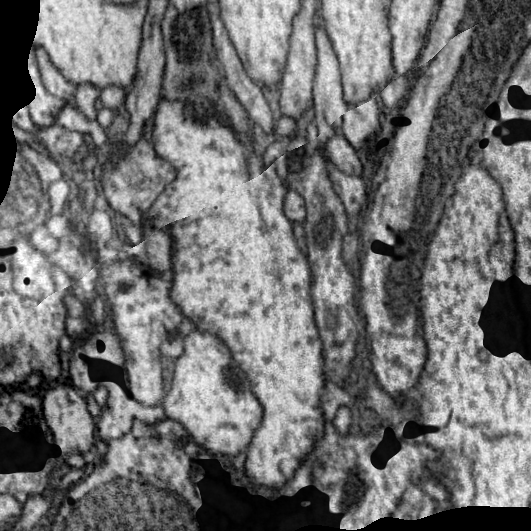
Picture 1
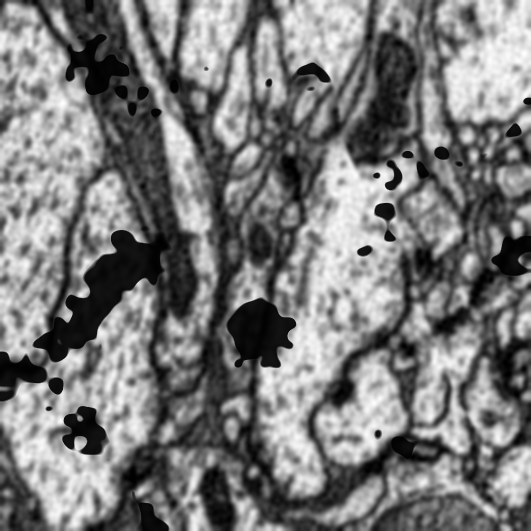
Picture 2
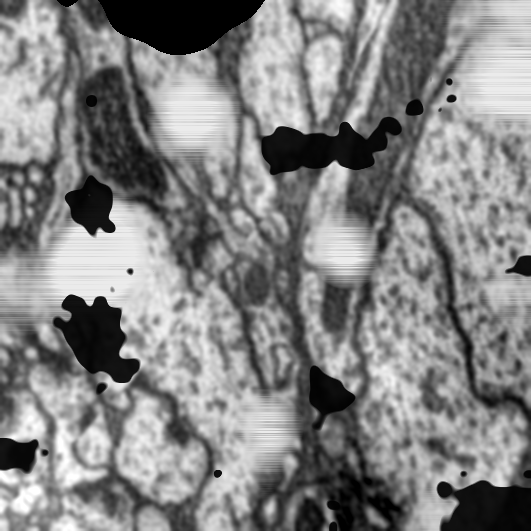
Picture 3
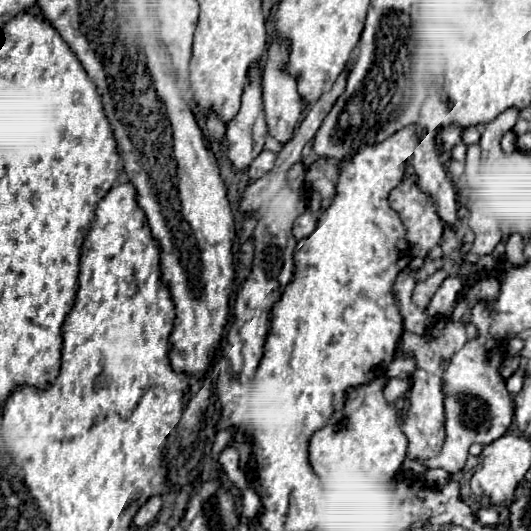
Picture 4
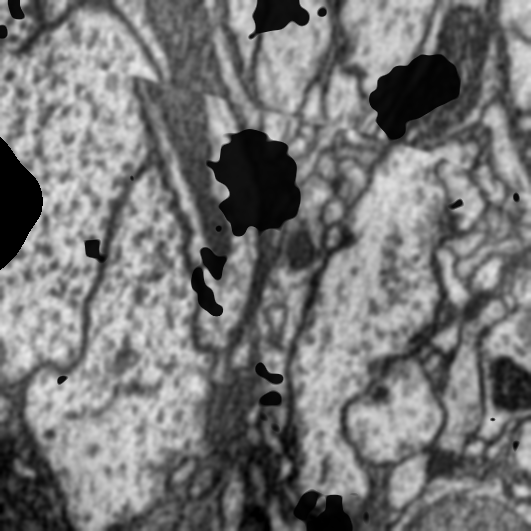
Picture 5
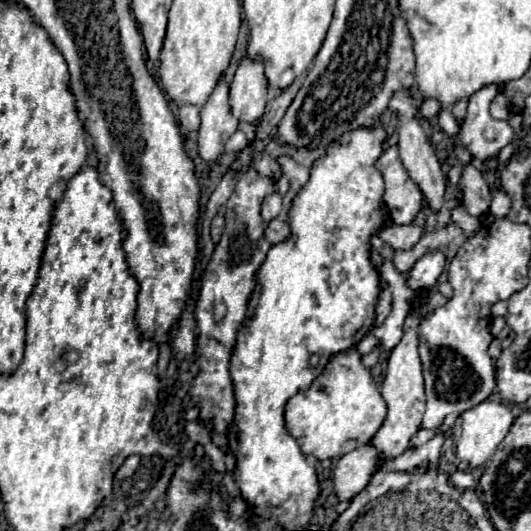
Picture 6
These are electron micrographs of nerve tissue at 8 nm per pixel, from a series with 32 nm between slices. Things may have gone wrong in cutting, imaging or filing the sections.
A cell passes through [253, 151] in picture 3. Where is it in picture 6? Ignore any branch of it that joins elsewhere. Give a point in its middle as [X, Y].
[216, 123]

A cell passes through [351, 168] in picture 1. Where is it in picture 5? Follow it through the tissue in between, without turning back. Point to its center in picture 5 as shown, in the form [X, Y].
[297, 147]

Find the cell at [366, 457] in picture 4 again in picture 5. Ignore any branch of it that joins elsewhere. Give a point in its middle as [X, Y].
[400, 415]

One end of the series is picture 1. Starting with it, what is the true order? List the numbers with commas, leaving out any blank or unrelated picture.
1, 2, 3, 4, 5, 6

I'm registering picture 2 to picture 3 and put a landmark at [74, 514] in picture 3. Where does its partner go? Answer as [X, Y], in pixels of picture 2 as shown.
[448, 473]

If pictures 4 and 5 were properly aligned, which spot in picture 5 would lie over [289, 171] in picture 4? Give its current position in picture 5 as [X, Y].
[321, 156]

